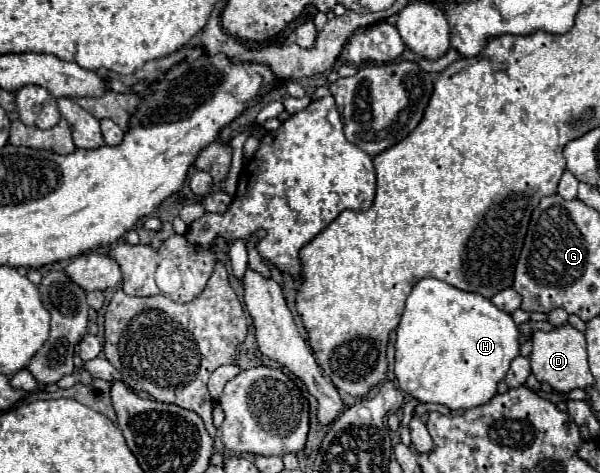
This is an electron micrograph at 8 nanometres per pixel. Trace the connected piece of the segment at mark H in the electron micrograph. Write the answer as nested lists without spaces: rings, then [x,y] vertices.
[[[421,279],[407,297],[395,343],[395,377],[399,387],[419,401],[439,403],[449,409],[471,409],[487,403],[505,379],[509,363],[519,355],[519,327],[507,311],[497,309],[491,299],[461,291],[439,279]]]

